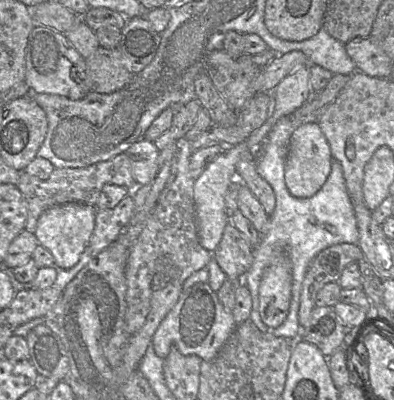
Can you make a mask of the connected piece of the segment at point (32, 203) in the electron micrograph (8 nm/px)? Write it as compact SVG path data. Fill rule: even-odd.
M125 152L110 160L84 168L55 168L47 180L40 180L27 174L24 170L19 172L20 176L16 187L23 195L28 209L24 230L31 233L35 232L41 214L53 206L74 202L95 207L103 186L107 184L125 187L130 192L136 188L131 172L131 162Z

